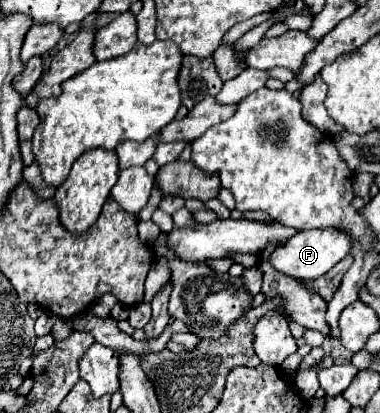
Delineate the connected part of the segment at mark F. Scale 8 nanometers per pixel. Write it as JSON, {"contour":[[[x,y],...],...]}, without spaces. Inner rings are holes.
{"contour":[[[323,228],[323,230],[301,230],[299,234],[295,234],[291,240],[287,240],[285,244],[277,246],[271,256],[269,256],[269,264],[291,276],[291,278],[319,278],[325,272],[329,272],[341,258],[347,256],[349,248],[349,238],[347,234],[335,230],[335,228]]]}

